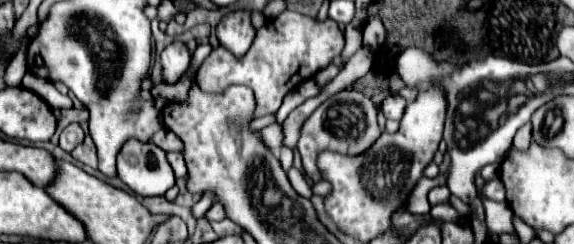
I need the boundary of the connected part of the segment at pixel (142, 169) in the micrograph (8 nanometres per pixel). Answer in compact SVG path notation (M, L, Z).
M136 138L126 140L126 144L122 146L118 154L116 170L118 170L118 178L140 196L162 196L166 190L170 190L176 184L166 152L152 142L140 142Z

